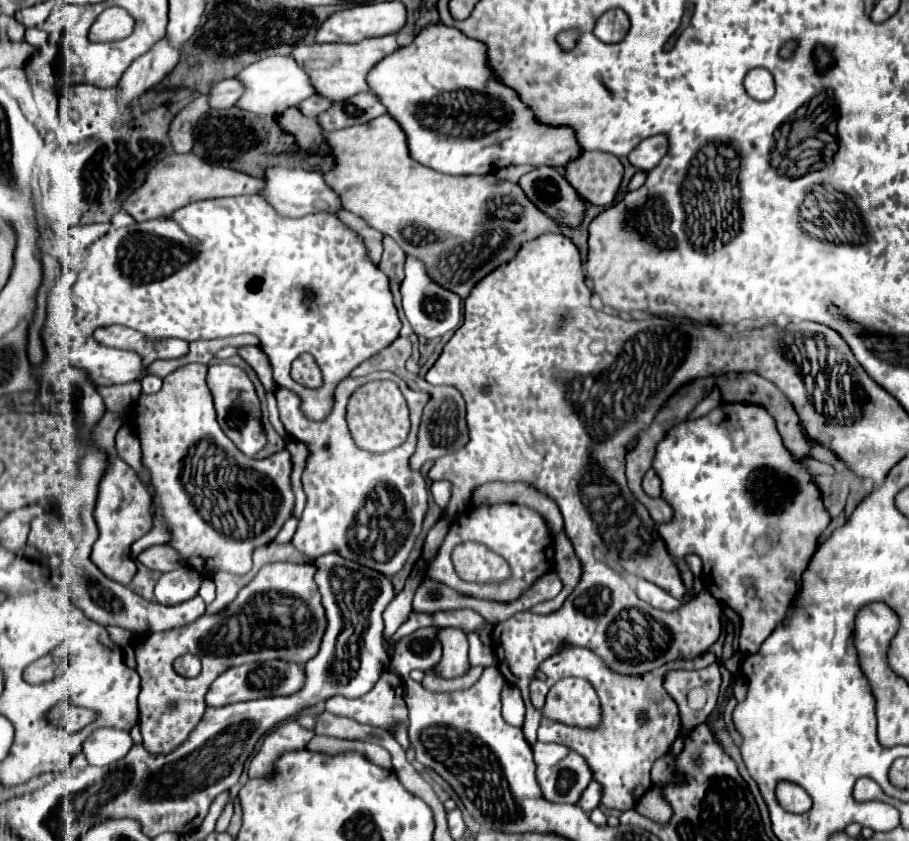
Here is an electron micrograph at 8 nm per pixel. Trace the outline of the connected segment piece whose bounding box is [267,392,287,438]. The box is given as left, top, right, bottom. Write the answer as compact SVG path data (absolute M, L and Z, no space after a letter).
M271 392L267 394L267 408L269 408L269 422L271 422L271 426L273 426L275 432L283 438L287 432L285 432L283 424L279 422L279 412L277 412L277 404L275 404L275 396L273 396Z

